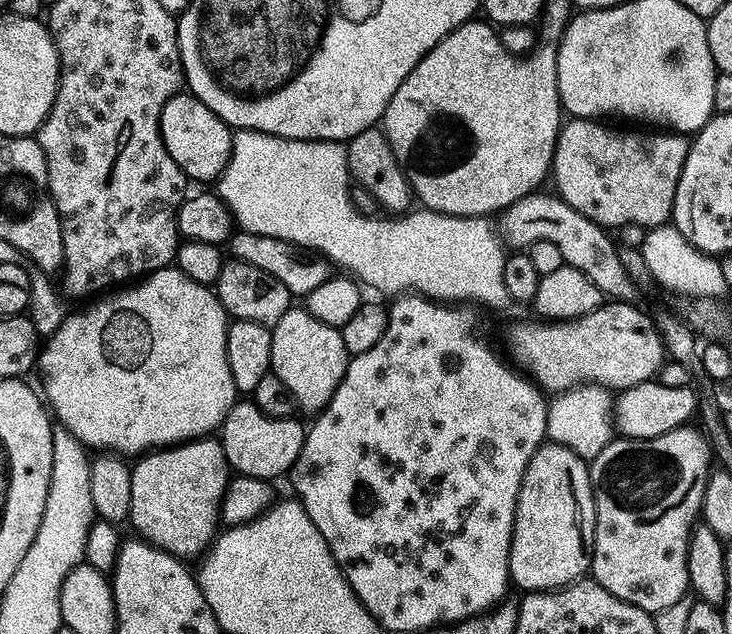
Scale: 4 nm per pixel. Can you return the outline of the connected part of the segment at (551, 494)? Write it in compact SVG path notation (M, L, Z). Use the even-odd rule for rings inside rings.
M545 442L530 458L522 486L518 490L512 545L508 551L508 574L513 585L525 593L554 592L587 577L592 566L592 547L596 537L596 499L585 457L561 444Z

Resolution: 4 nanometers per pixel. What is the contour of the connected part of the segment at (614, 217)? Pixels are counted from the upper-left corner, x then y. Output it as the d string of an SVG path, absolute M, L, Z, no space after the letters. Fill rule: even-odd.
M572 118L561 127L550 169L551 179L556 179L555 195L565 200L574 210L578 210L578 214L590 218L605 230L624 228L627 224L637 224L641 230L647 230L669 223L672 218L674 194L678 190L678 178L688 157L689 137L671 130L619 132L608 124L611 123L601 122L596 118Z

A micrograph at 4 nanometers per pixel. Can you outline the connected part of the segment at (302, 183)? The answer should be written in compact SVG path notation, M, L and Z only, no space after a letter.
M255 130L237 131L232 137L232 157L218 178L219 184L221 202L228 207L233 221L243 231L299 244L335 267L337 264L340 267L337 269L351 274L361 285L369 284L385 292L388 298L415 290L419 295L437 302L471 302L476 306L485 304L488 308L509 307L506 282L502 282L506 248L501 233L491 219L451 216L431 210L412 210L399 218L384 218L388 220L380 220L379 215L363 216L351 202L348 149L341 141L291 140Z

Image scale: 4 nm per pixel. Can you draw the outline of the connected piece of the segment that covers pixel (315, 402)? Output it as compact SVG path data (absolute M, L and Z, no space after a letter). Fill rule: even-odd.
M293 306L278 322L271 325L272 330L272 367L271 375L277 376L290 390L296 407L302 413L319 414L330 402L334 390L342 382L348 369L349 354L340 337L339 328L326 326L308 313L307 307Z

